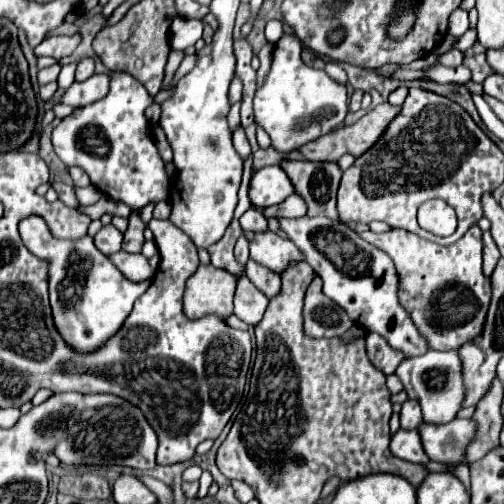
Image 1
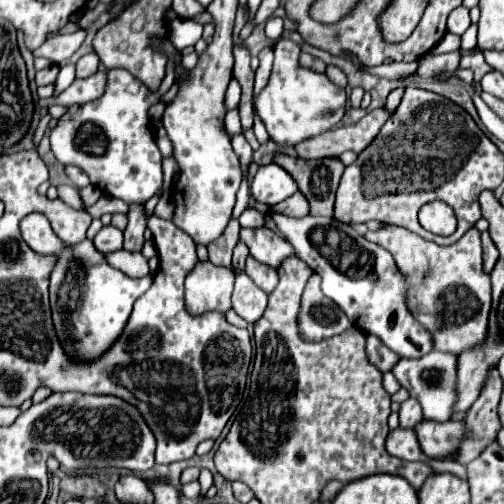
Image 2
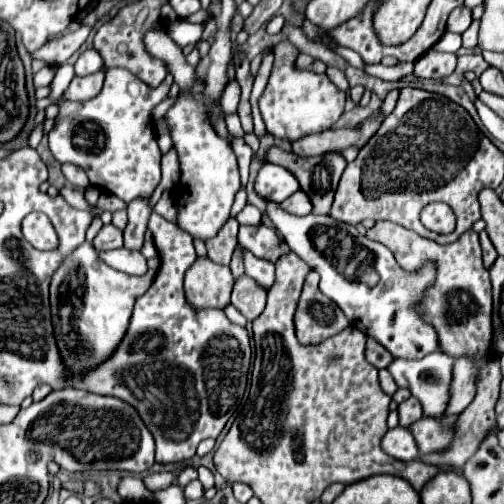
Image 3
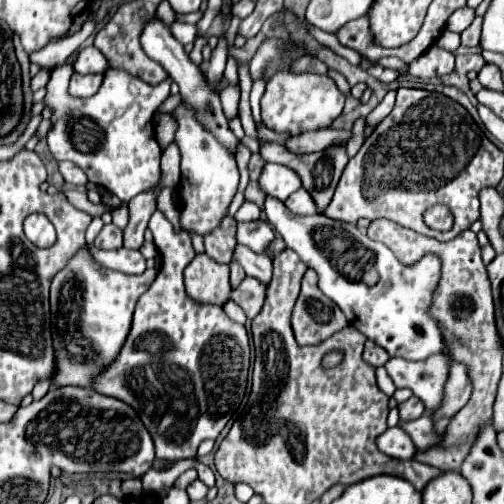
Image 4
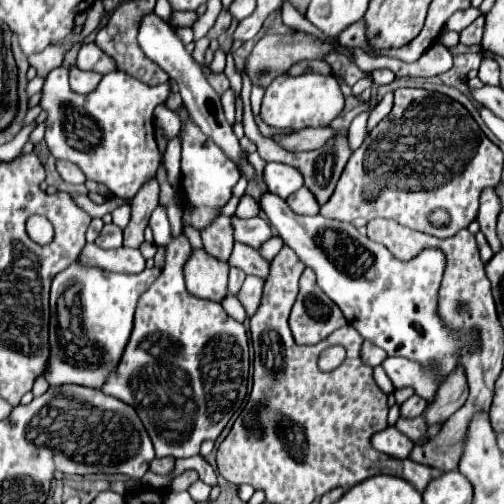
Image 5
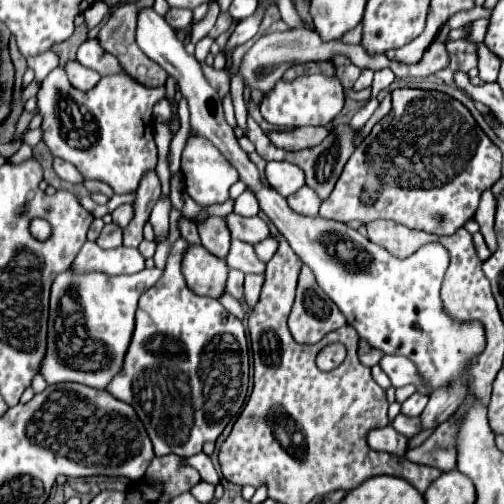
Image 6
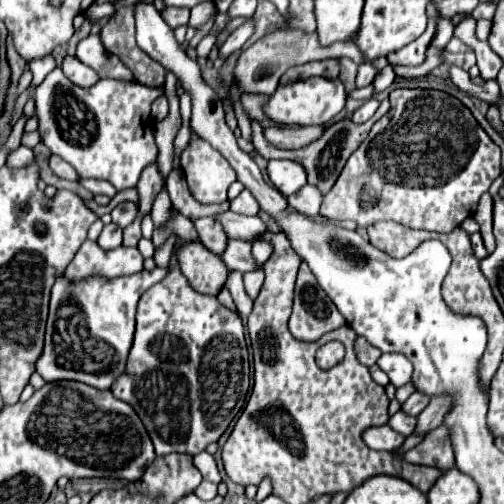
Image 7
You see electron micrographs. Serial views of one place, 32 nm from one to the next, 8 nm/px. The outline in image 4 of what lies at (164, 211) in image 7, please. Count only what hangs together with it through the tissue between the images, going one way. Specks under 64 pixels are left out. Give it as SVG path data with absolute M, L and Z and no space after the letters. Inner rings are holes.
M160 210L152 214L148 228L154 234L154 244L160 252L162 268L152 286L140 296L136 304L132 330L128 334L124 348L120 350L120 356L116 358L116 364L112 364L108 372L104 372L104 380L100 380L100 384L96 384L94 390L130 404L138 412L140 420L144 422L146 430L154 440L156 458L176 462L180 458L194 458L202 440L206 438L216 440L226 422L240 406L246 394L250 346L246 328L230 320L220 306L194 302L186 294L182 272L186 264L196 255L188 232L176 234L172 230L172 224Z

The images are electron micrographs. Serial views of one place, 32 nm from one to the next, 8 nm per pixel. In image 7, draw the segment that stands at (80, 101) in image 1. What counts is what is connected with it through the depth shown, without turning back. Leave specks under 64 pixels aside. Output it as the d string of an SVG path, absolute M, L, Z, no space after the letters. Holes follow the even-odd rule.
M64 56L64 60L62 60L62 72L66 74L66 78L70 82L80 84L82 88L92 86L98 80L98 74L92 68L80 64L80 60L76 56Z

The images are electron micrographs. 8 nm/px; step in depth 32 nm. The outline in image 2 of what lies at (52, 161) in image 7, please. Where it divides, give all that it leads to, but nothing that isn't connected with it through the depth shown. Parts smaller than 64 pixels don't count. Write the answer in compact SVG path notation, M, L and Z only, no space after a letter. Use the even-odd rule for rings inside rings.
M66 166L66 168L64 168L64 172L66 172L66 176L72 180L72 184L74 184L74 186L78 186L78 188L84 188L84 186L88 186L88 184L90 184L88 176L86 176L78 166Z

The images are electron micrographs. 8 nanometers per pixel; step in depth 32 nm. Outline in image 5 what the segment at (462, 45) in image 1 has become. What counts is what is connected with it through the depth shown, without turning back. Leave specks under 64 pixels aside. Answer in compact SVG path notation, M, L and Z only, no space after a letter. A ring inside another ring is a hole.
M484 16L476 18L468 28L462 30L460 42L464 42L464 44L480 44L482 42L482 34L484 34Z

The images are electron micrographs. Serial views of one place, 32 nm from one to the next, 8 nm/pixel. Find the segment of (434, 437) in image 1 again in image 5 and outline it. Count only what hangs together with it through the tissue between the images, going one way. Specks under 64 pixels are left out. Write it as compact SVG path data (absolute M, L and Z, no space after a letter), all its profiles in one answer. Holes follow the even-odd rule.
M418 416L418 418L398 418L396 422L396 428L400 432L404 432L410 440L414 440L416 444L422 444L426 440L426 424L424 424L424 418Z

